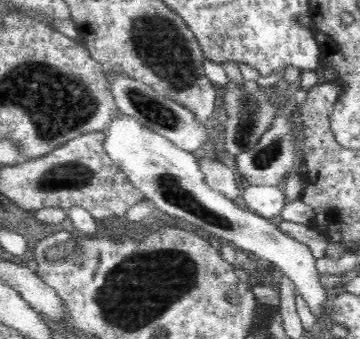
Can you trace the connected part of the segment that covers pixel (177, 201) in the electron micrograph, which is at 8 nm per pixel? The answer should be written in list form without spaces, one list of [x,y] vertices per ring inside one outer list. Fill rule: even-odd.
[[[124,114],[113,118],[105,136],[105,152],[112,162],[116,162],[124,170],[128,180],[142,193],[142,197],[150,199],[162,213],[184,219],[184,225],[198,227],[196,230],[205,235],[214,235],[224,243],[250,251],[250,255],[255,254],[262,260],[272,261],[274,266],[281,268],[282,273],[294,282],[295,289],[306,300],[314,317],[319,318],[319,313],[323,312],[322,306],[327,301],[326,288],[319,280],[317,260],[310,248],[304,243],[298,243],[290,234],[280,230],[276,223],[270,223],[268,218],[240,209],[228,197],[214,192],[204,181],[197,155],[176,148],[175,144],[164,137],[140,126],[132,117]]]

